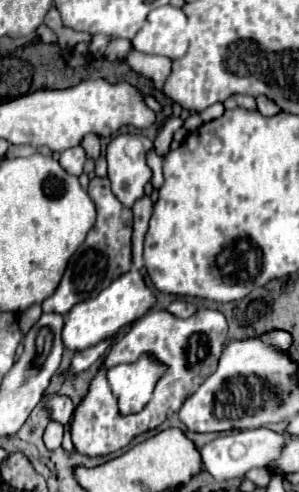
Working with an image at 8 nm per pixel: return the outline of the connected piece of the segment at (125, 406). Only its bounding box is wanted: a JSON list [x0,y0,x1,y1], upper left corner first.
[106,354,166,416]

